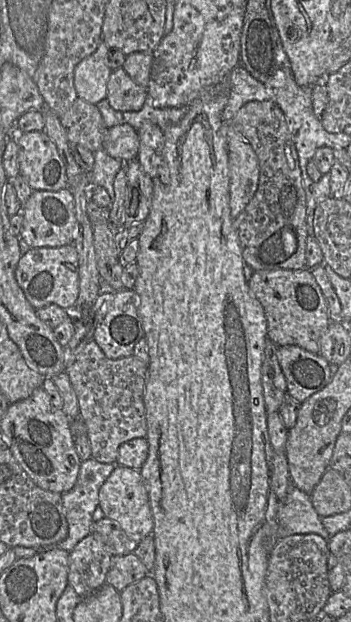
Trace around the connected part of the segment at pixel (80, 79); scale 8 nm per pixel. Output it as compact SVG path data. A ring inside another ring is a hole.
M101 41L94 53L80 61L74 70L77 96L97 104L107 97L107 82L112 72L108 65L109 47Z

